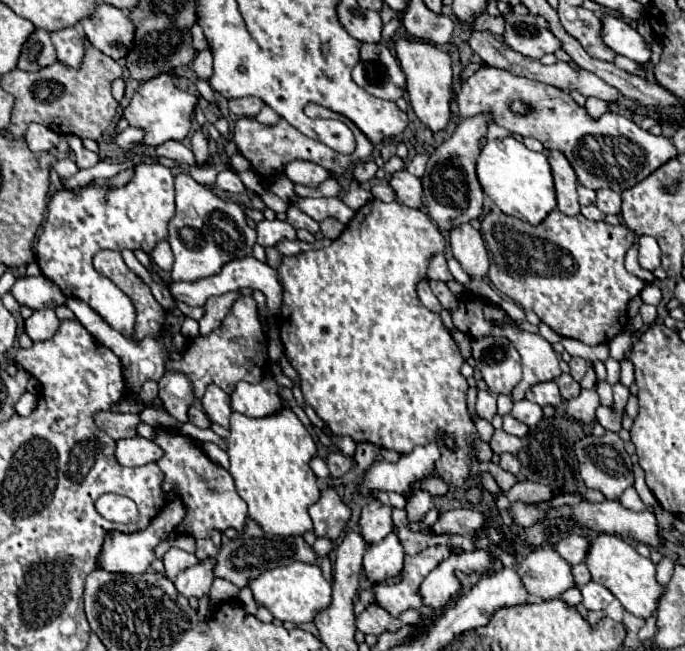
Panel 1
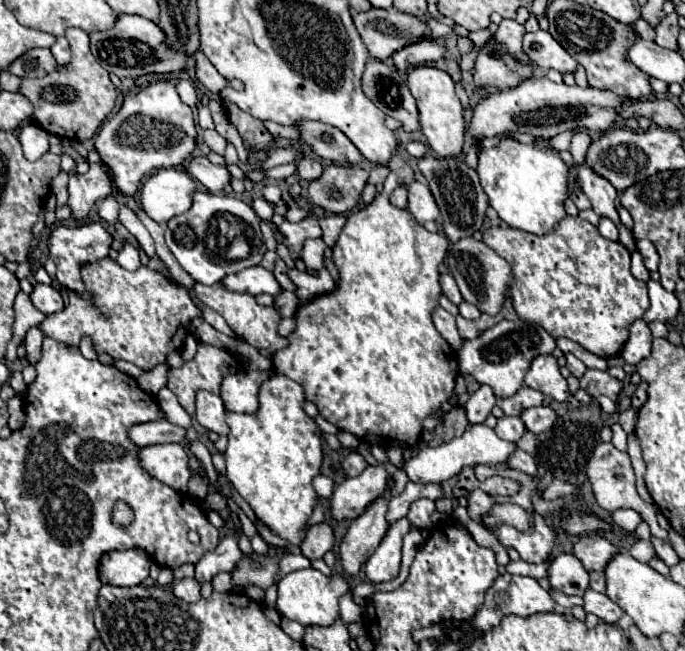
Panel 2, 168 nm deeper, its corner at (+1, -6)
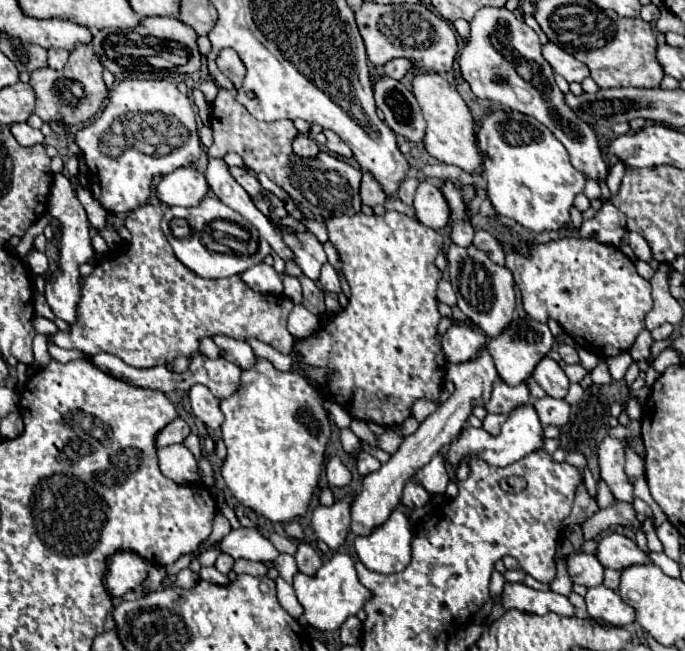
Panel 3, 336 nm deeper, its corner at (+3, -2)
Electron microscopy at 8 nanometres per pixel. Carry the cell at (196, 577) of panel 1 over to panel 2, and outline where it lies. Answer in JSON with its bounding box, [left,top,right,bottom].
[194,535,242,585]

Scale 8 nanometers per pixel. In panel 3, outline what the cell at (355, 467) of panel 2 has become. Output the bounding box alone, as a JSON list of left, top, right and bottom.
[356,451,380,475]

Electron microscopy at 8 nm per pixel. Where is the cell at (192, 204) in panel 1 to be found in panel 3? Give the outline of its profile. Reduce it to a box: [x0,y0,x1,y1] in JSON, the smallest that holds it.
[162,197,270,279]

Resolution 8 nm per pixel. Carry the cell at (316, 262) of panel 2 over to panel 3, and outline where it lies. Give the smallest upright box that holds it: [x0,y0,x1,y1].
[320,263,340,293]

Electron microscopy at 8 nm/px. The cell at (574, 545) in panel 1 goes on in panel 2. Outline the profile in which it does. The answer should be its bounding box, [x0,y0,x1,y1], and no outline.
[572,535,618,571]

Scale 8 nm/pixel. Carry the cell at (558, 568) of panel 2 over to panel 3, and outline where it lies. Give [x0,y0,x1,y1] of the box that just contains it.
[566,553,604,587]

